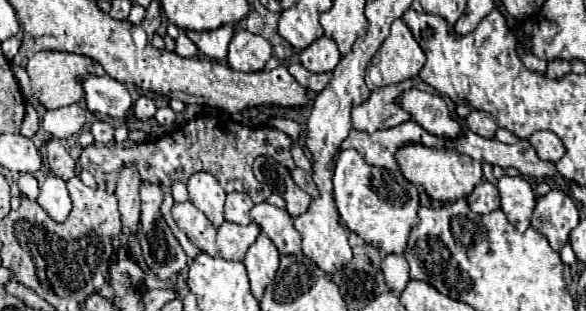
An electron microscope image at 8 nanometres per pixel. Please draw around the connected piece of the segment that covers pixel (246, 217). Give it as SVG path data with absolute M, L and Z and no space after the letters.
M230 193L226 197L226 221L236 223L236 225L248 225L252 223L250 219L250 209L254 207L254 203L250 201L250 197L246 193Z

